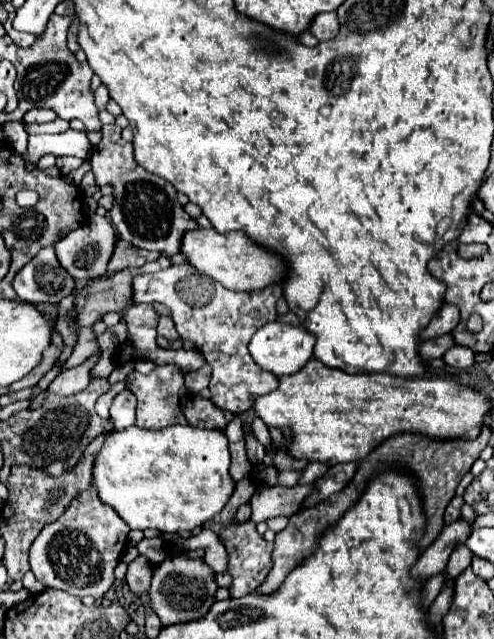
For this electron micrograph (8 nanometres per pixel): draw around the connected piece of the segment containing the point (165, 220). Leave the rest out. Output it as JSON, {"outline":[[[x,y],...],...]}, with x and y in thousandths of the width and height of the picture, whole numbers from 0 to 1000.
{"outline":[[[237,194],[209,197],[204,222],[184,238],[184,266],[200,291],[229,291],[229,326],[221,335],[241,372],[269,382],[273,388],[314,391],[330,401],[362,397],[370,366],[399,360],[403,351],[370,329],[358,313],[358,297],[338,282],[306,269],[273,269],[277,263],[269,225],[245,216],[245,200]]]}

